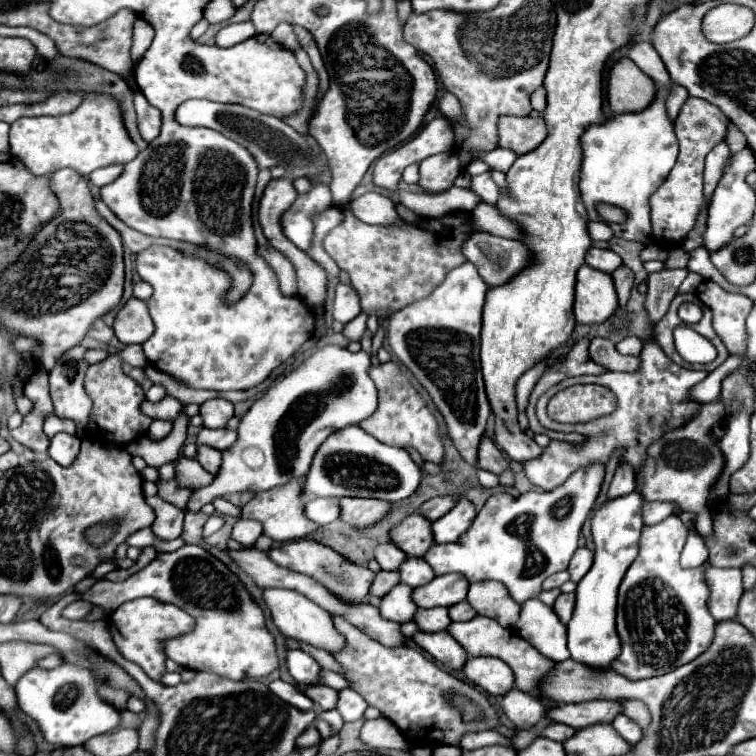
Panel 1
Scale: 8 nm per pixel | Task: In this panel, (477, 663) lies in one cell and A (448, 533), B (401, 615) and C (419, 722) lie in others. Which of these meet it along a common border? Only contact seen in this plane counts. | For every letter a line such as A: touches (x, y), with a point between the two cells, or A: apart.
A: apart
B: apart
C: touches (477, 687)

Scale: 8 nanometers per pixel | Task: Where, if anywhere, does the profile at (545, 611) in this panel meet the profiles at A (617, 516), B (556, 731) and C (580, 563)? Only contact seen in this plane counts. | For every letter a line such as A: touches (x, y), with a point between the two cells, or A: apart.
A: touches (567, 640)
B: apart
C: apart

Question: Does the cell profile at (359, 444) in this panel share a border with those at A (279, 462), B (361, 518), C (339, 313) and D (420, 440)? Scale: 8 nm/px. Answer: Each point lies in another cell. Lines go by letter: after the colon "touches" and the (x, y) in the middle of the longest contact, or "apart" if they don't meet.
A: touches (322, 442)
B: touches (366, 497)
C: apart
D: touches (380, 440)

